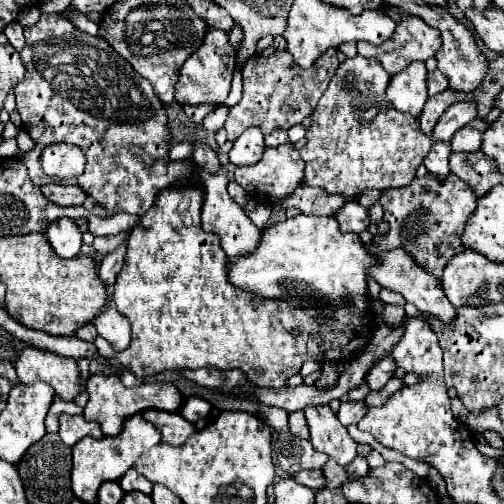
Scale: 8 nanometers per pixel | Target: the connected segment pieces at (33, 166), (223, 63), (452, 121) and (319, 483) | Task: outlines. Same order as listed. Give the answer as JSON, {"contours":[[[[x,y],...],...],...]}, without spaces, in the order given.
{"contours":[[[[43,14],[37,24],[25,26],[25,38],[27,44],[19,54],[27,74],[15,86],[15,98],[23,130],[27,130],[34,142],[32,150],[22,159],[33,184],[45,186],[53,182],[44,173],[40,156],[43,148],[54,142],[77,144],[87,156],[85,172],[79,178],[65,180],[65,184],[81,186],[103,208],[113,212],[143,216],[157,192],[193,176],[205,188],[203,228],[219,234],[227,258],[235,260],[247,252],[255,252],[261,230],[229,198],[227,170],[209,174],[191,160],[171,162],[167,158],[171,142],[167,116],[147,78],[135,72],[103,38],[79,32],[69,20],[57,14]]],[[[207,28],[203,44],[185,60],[181,68],[179,82],[175,84],[175,100],[179,104],[223,104],[231,88],[231,78],[235,70],[235,50],[229,46],[229,38],[225,30]]],[[[471,102],[451,104],[451,108],[447,108],[447,112],[441,116],[437,126],[433,128],[431,140],[447,140],[449,142],[451,136],[455,134],[455,130],[465,126],[473,118],[477,118],[477,112],[475,112],[475,106]]],[[[303,470],[303,472],[297,472],[293,478],[295,478],[299,484],[309,486],[309,488],[313,488],[313,490],[319,490],[319,488],[325,486],[325,476],[323,476],[321,470]]]]}

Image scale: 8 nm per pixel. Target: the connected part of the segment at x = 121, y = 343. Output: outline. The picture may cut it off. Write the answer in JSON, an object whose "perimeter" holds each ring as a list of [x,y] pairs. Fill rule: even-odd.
{"perimeter":[[[109,306],[95,318],[95,328],[99,336],[103,336],[115,352],[123,352],[131,342],[131,324],[125,316],[121,316],[115,306]]]}

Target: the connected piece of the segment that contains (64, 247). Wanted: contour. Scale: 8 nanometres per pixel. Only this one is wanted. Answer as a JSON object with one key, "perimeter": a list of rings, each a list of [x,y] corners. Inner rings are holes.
{"perimeter":[[[59,218],[59,220],[51,222],[45,236],[47,236],[49,244],[53,246],[53,250],[61,258],[77,256],[81,244],[83,244],[77,224],[73,220],[69,220],[69,218]]]}

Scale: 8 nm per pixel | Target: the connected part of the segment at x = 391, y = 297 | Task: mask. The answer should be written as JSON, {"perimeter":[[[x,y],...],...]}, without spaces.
{"perimeter":[[[383,288],[383,290],[381,290],[379,300],[381,300],[381,302],[385,302],[385,304],[399,304],[399,306],[405,306],[405,298],[403,298],[401,294],[397,294],[397,292],[387,290],[387,288]]]}

